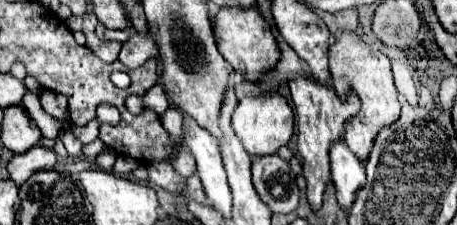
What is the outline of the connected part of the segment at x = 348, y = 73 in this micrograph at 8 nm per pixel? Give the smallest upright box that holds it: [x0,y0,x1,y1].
[329,28,401,160]

